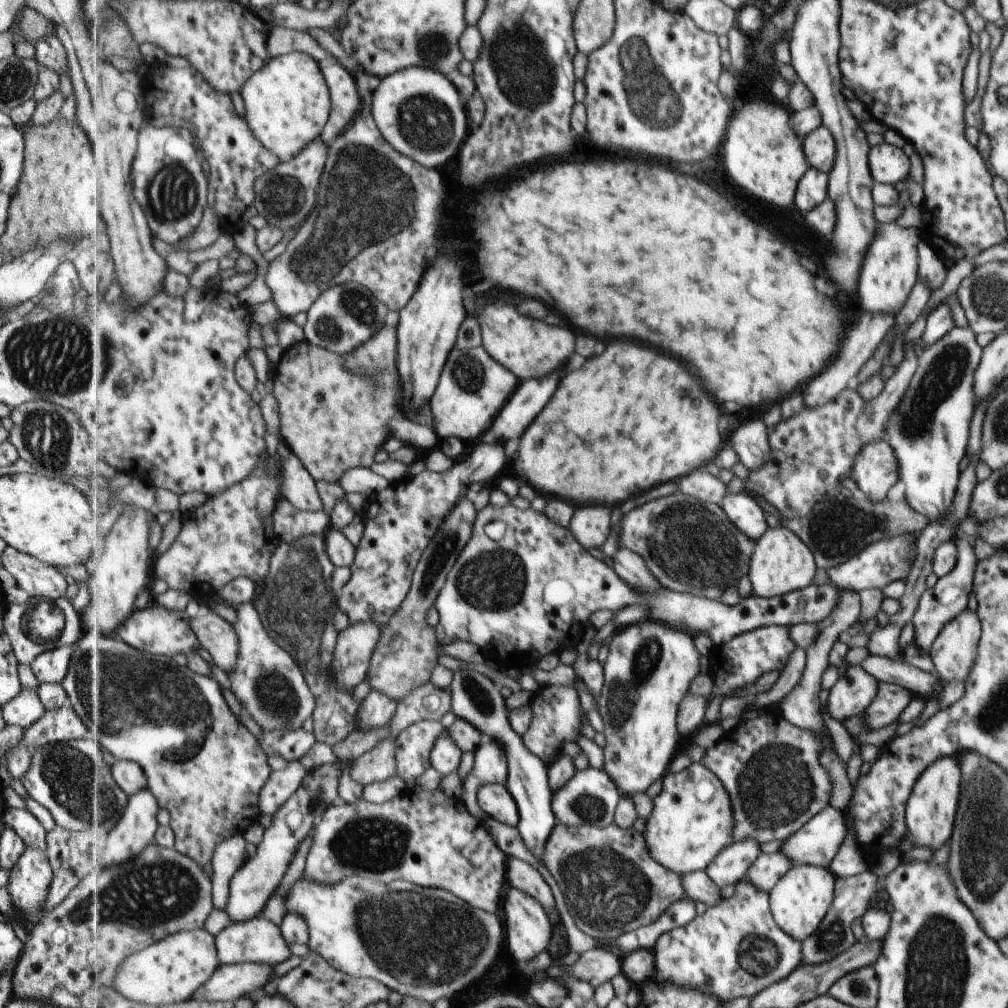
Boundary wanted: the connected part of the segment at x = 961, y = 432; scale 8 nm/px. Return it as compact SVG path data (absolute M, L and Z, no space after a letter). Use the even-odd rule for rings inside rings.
M953 327L945 336L941 337L933 345L924 348L921 355L917 357L917 369L915 369L914 376L911 377L909 388L903 393L902 400L899 401L898 408L890 414L889 421L886 422L885 434L886 439L894 449L894 454L897 456L898 463L898 479L903 482L903 494L905 502L921 516L924 516L928 523L934 523L942 519L947 514L947 509L953 504L953 490L957 486L957 474L959 474L959 460L965 454L965 446L967 446L967 436L969 436L969 420L971 420L973 409L975 408L975 396L973 391L974 373L977 372L979 361L981 360L982 347L973 338L973 331L970 328Z

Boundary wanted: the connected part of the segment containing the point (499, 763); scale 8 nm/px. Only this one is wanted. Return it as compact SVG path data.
M488 739L474 752L473 772L465 782L465 794L463 800L467 802L471 814L478 820L487 817L485 811L480 808L478 801L478 790L484 784L499 783L507 784L508 779L508 758L504 748L494 739Z

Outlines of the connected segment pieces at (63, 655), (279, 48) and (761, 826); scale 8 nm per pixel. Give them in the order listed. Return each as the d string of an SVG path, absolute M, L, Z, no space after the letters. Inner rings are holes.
M55 647L38 654L31 662L30 669L38 683L60 683L71 660L72 647Z
M274 26L273 32L271 32L271 37L269 37L268 40L268 49L273 57L280 57L289 53L305 53L312 58L316 58L318 61L323 60L325 56L331 56L327 55L327 52L323 50L323 47L313 39L313 36L311 34L308 34L307 31L300 31L297 29L293 30L287 30L287 28L279 28L277 26Z
M768 709L765 714L755 718L754 729L744 730L739 726L730 737L735 741L733 752L729 752L729 748L727 752L711 752L711 758L705 758L703 762L715 770L730 791L735 815L733 842L747 839L755 839L757 844L771 840L785 841L828 805L833 780L821 766L819 756L823 749L831 747L829 734L821 737L820 734L815 735L814 731L799 729L788 723L778 710Z

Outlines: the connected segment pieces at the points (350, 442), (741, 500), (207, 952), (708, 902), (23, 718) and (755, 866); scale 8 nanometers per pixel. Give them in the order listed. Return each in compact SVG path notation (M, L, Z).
M383 328L377 336L346 355L337 355L308 341L296 344L292 349L284 349L284 354L275 370L273 394L281 408L282 438L287 446L302 460L317 481L341 481L343 473L348 470L371 466L375 462L377 450L383 448L391 436L389 421L399 416L399 412L405 416L403 406L393 406L397 328Z
M746 492L728 494L721 505L728 517L749 538L757 540L768 527L763 519L763 511L755 498Z
M207 930L181 931L130 955L115 975L113 988L129 1000L154 1007L190 1001L222 965L217 937Z
M695 871L682 876L687 894L691 900L703 903L707 908L722 903L721 887L707 874L707 871Z
M20 689L9 702L1 706L1 716L6 724L16 724L22 729L41 718L44 711L35 689Z
M779 851L769 854L759 853L747 871L746 880L759 891L768 893L779 878L791 868L793 868L792 862Z

